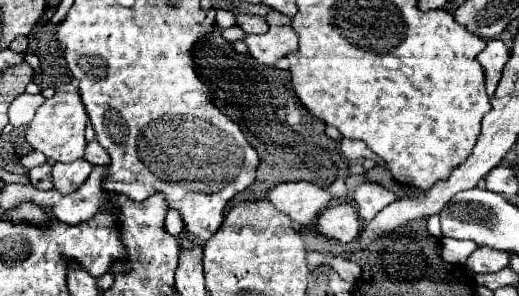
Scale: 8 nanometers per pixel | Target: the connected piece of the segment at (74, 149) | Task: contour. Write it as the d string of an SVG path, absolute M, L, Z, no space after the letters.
M56 93L54 97L46 99L40 105L32 123L26 127L26 135L24 135L26 145L34 151L44 153L46 157L50 157L54 161L72 163L84 155L85 128L88 122L88 115L82 105L80 93Z

